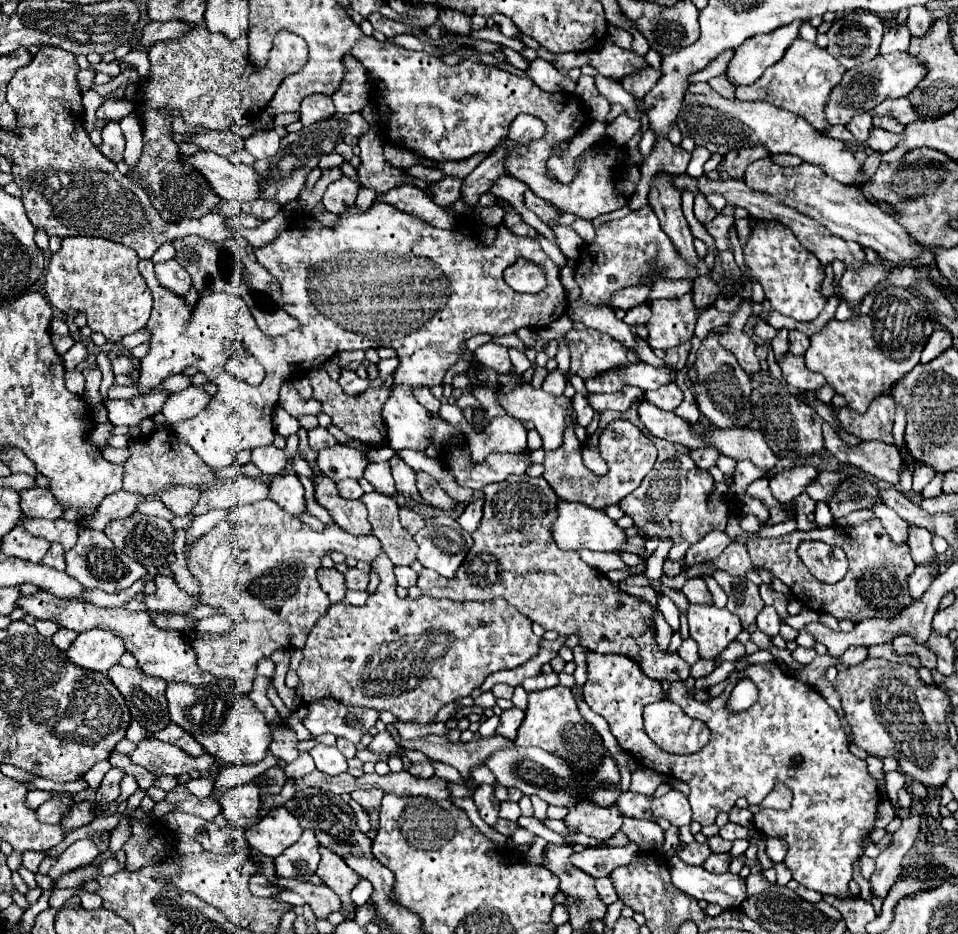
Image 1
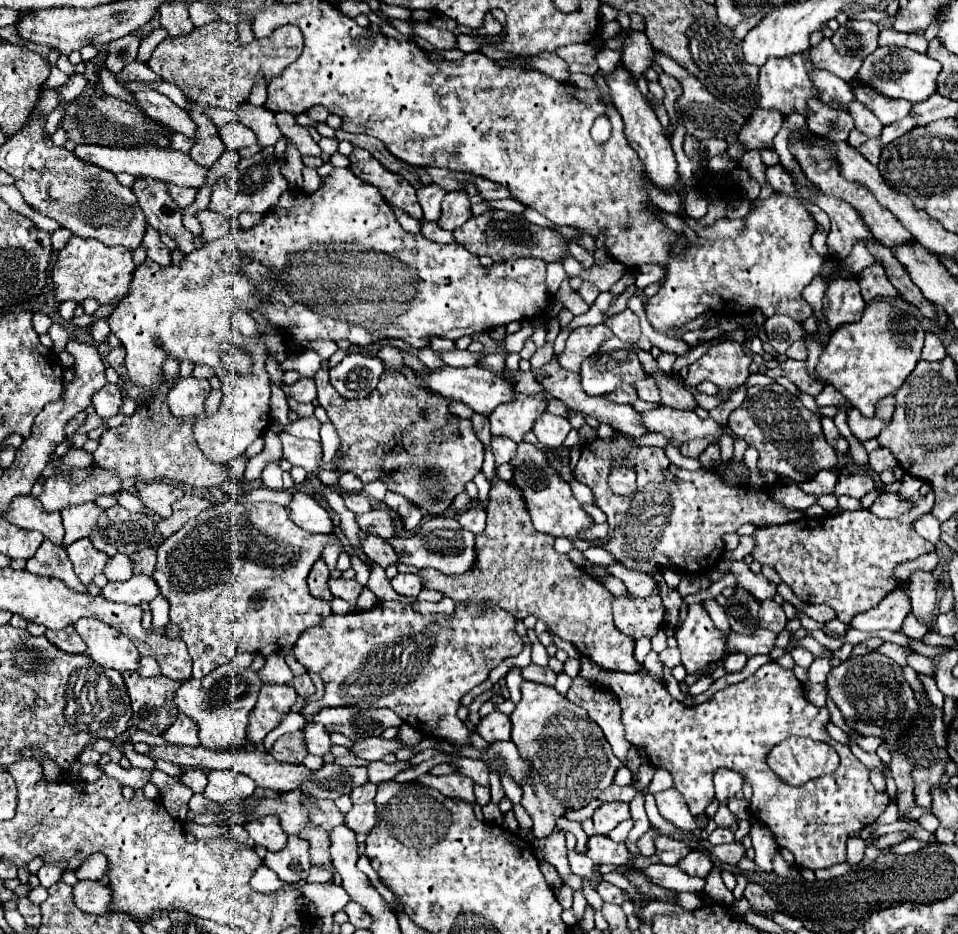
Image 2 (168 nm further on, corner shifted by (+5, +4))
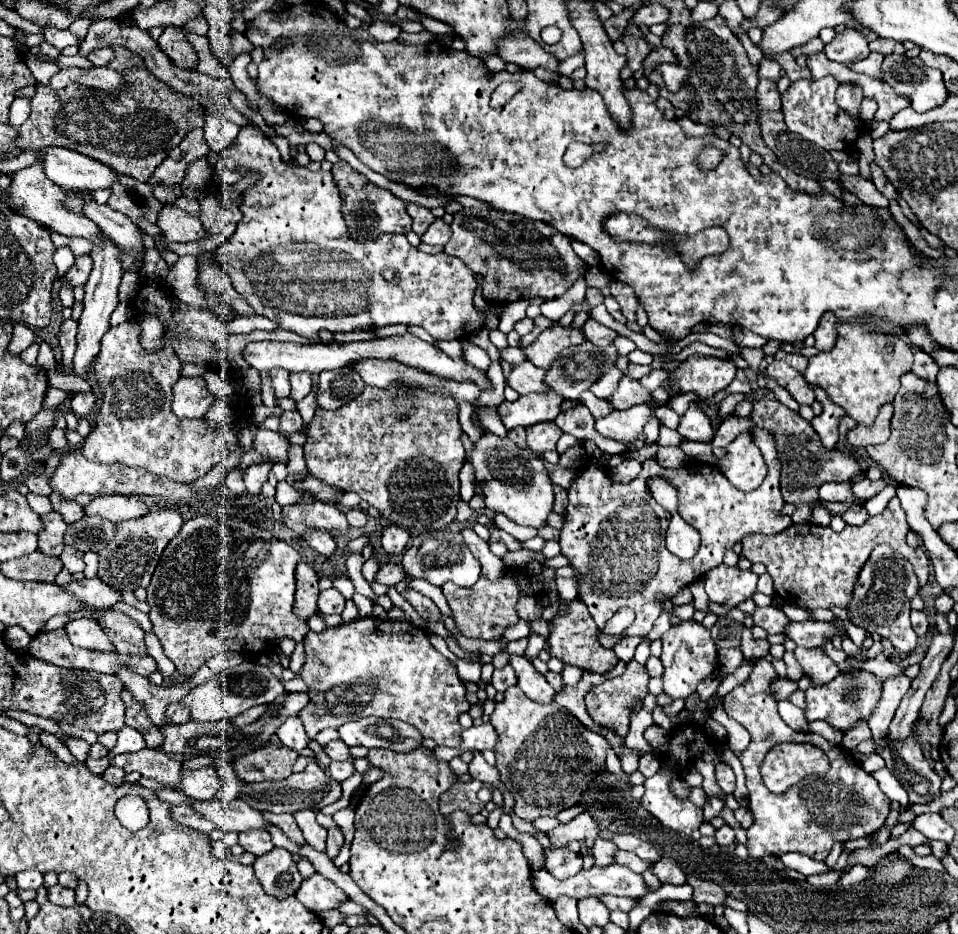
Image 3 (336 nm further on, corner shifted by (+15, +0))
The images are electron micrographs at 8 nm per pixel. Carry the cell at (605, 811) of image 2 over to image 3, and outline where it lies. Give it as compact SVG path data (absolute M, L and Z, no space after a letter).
M582 812L574 820L550 830L550 842L554 848L560 848L570 840L594 840L598 836L598 832L600 832L598 822L592 818L592 814Z

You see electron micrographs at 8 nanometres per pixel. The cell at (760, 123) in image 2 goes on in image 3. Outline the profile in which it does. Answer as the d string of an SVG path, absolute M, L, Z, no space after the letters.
M760 80L760 84L758 84L758 110L760 112L780 110L780 94L776 90L776 82Z

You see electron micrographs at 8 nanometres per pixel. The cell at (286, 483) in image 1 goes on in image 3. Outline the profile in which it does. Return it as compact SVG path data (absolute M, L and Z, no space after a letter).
M310 528L302 538L310 548L314 548L322 556L332 556L338 550L330 532L320 532L316 528Z

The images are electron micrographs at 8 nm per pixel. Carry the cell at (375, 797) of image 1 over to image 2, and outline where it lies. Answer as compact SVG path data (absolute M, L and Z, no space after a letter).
M366 784L362 788L354 788L350 794L352 798L352 810L344 814L344 824L354 834L368 834L370 828L376 822L374 812L374 796L376 796L376 784Z

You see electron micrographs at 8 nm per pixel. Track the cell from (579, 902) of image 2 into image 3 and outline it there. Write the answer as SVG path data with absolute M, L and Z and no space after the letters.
M610 864L610 866L592 866L590 870L582 870L576 876L568 878L568 880L556 880L552 878L546 870L534 872L534 888L536 892L540 892L544 898L548 900L556 900L556 896L570 896L570 898L588 898L588 896L602 896L602 894L614 894L614 896L628 896L628 898L642 898L644 894L648 894L648 886L642 878L642 874L632 872L630 868L624 868L620 864Z

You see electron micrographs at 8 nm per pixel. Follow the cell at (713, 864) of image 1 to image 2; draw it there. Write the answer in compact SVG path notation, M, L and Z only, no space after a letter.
M692 850L688 852L680 862L678 862L678 868L682 872L686 872L688 876L698 876L698 878L704 878L710 870L712 870L712 862L706 854L698 852L698 850Z

